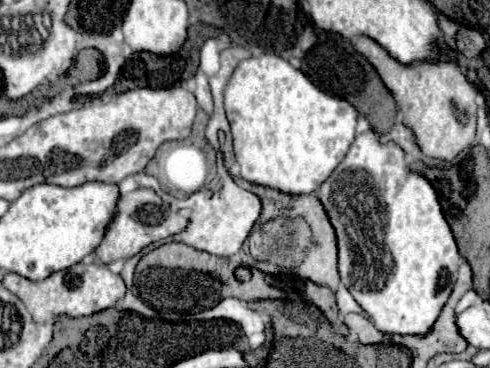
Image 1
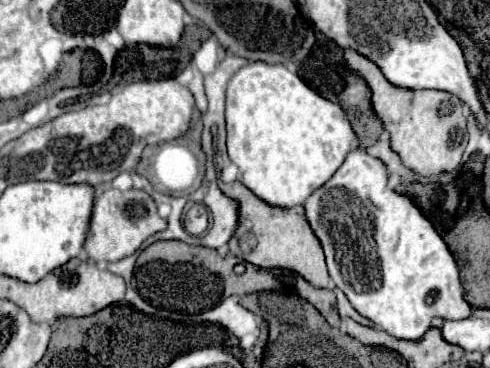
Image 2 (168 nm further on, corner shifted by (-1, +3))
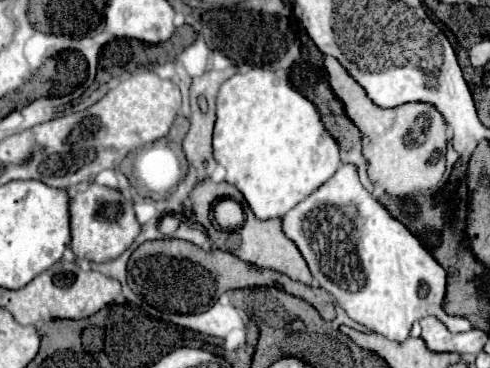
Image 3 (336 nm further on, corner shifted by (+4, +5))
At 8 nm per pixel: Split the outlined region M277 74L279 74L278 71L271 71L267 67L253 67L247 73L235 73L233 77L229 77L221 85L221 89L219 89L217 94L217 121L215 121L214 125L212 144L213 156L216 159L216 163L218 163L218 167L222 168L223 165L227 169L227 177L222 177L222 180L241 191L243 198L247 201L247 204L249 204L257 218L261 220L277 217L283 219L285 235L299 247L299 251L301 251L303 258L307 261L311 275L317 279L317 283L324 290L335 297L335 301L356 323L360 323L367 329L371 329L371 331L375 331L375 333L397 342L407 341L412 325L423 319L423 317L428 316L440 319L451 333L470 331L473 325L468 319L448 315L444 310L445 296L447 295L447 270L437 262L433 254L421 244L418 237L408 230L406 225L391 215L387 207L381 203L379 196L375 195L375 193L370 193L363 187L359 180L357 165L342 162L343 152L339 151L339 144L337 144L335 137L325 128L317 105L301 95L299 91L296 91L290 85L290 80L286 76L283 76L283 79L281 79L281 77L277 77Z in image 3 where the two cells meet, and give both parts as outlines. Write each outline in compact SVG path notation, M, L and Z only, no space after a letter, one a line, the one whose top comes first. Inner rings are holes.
M253 67L247 73L235 73L233 77L226 79L217 94L217 121L215 121L212 141L213 156L219 168L222 168L223 165L227 169L227 177L222 177L222 180L237 187L241 191L243 198L247 201L255 216L261 220L277 217L282 218L285 216L297 203L306 199L313 191L316 191L318 187L321 187L325 181L330 179L342 164L343 152L339 151L339 144L337 144L335 137L325 128L321 112L319 112L317 105L307 99L307 97L301 95L299 91L296 91L290 85L290 80L286 76L283 76L283 79L281 79L281 77L277 77L277 74L279 74L278 71L271 71L267 67Z
M342 162L330 179L297 203L282 219L285 235L299 247L311 275L324 290L335 297L335 301L356 323L397 342L407 341L412 325L428 316L440 319L451 333L470 331L473 328L465 317L445 312L447 270L406 225L391 215L379 196L363 187L357 165Z

